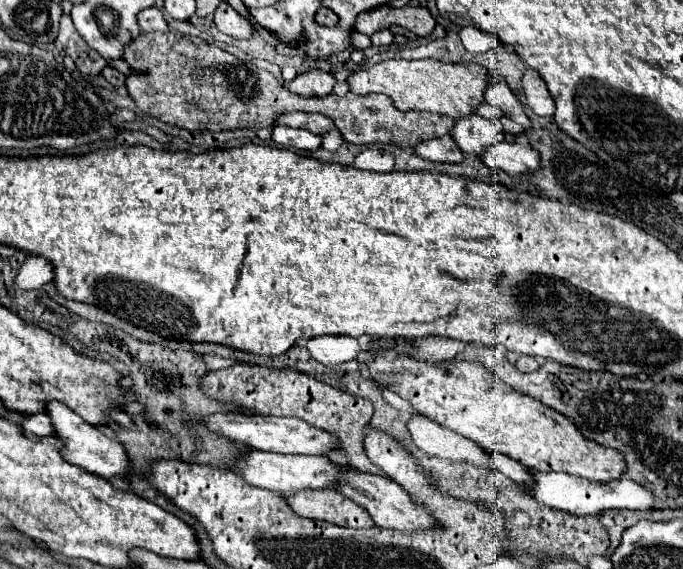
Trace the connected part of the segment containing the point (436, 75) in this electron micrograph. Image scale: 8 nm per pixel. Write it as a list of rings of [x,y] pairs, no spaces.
[[[392,59],[348,77],[350,91],[358,95],[382,93],[388,95],[394,101],[394,105],[400,107],[402,111],[432,111],[438,115],[448,115],[456,121],[474,115],[478,105],[486,103],[484,95],[492,81],[494,77],[482,65],[476,63],[454,65],[438,59],[418,59],[418,61]]]

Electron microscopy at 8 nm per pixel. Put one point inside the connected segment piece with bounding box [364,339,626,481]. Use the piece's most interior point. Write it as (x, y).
(460, 395)

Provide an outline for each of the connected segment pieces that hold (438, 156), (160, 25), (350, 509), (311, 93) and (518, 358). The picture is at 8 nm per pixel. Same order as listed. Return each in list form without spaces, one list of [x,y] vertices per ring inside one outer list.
[[[452,137],[426,141],[424,145],[418,145],[414,153],[420,155],[422,159],[436,161],[436,163],[462,163],[464,161],[464,153],[460,151],[460,147],[454,143]]]
[[[148,7],[144,11],[138,13],[138,25],[140,25],[140,31],[144,33],[154,33],[154,31],[162,31],[162,33],[168,33],[168,23],[164,21],[162,17],[162,11],[158,7]]]
[[[304,489],[300,493],[286,495],[286,503],[300,517],[320,519],[336,525],[348,527],[372,527],[374,521],[364,513],[364,509],[356,507],[356,503],[340,497],[340,493],[332,493],[332,489]]]
[[[308,71],[298,75],[288,89],[300,97],[324,97],[332,93],[336,79],[326,71]]]
[[[508,351],[506,357],[508,357],[508,361],[510,361],[518,371],[522,371],[522,373],[530,373],[530,371],[536,371],[536,369],[540,367],[540,363],[538,363],[534,357],[530,357],[530,355],[520,355],[520,353]]]

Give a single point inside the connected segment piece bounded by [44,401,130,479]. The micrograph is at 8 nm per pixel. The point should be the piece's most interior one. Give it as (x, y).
(85, 445)

